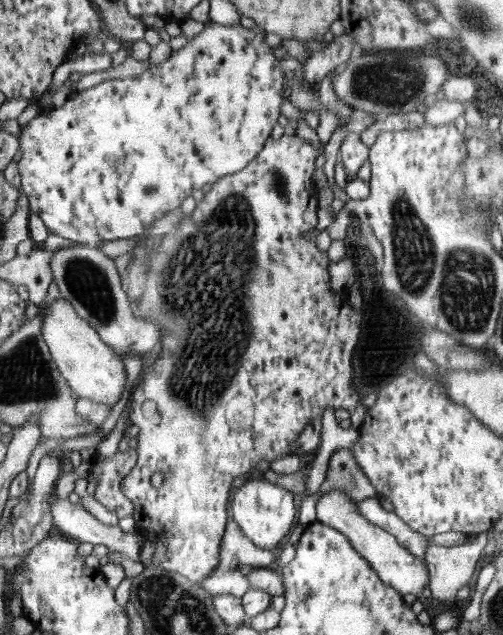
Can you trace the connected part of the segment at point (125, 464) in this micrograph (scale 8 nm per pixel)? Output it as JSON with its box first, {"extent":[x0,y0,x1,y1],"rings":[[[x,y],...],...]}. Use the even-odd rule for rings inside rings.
{"extent":[90,448,138,519],"rings":[[[128,448],[113,456],[92,461],[90,478],[95,478],[98,483],[95,490],[95,498],[106,507],[108,511],[116,514],[118,519],[133,516],[135,512],[134,503],[123,494],[122,478],[130,472],[137,463],[138,454],[136,449]]]}

